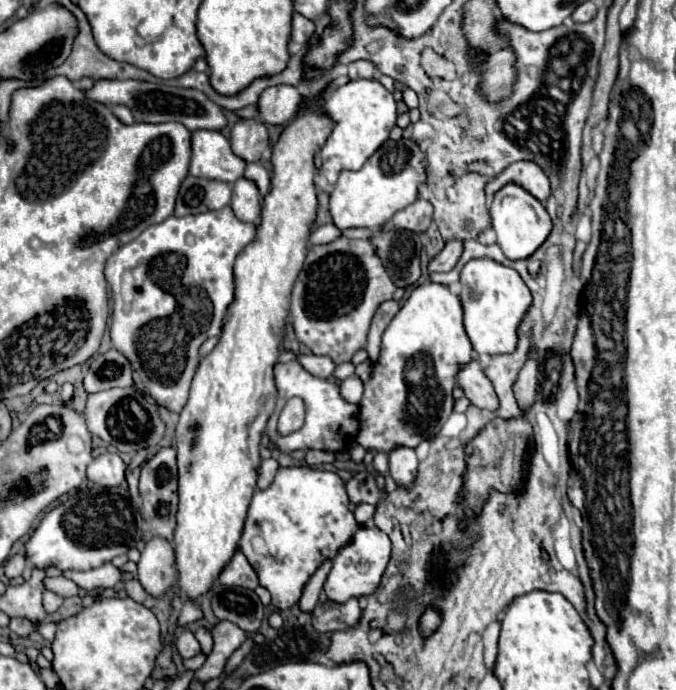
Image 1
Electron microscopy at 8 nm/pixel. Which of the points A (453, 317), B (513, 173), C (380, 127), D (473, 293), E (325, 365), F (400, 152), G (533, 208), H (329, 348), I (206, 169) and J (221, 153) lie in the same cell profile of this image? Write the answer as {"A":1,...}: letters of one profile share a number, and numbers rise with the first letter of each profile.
{"A":1,"B":2,"C":3,"D":4,"E":5,"F":6,"G":7,"H":8,"I":9,"J":9}

